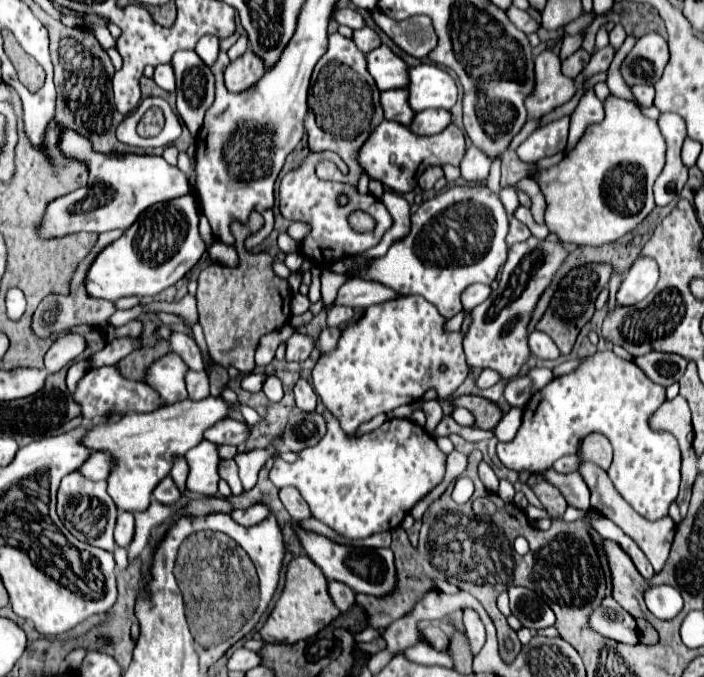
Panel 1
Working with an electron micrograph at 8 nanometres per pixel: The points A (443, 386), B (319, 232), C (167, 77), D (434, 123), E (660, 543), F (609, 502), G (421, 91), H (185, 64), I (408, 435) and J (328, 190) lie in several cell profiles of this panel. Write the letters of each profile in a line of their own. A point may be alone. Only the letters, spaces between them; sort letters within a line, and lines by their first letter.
A
B J
C
D
E F
G
H
I

